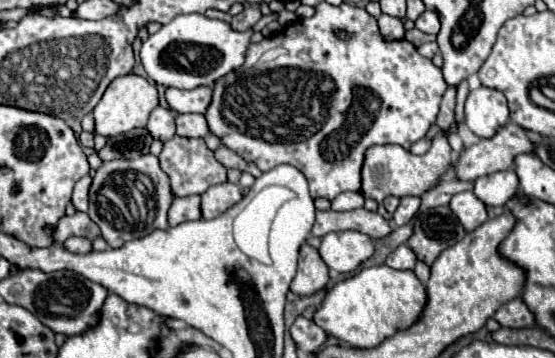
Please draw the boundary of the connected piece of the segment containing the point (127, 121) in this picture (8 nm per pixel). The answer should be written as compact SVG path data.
M135 73L117 77L105 91L105 95L101 97L101 101L97 103L97 107L93 109L93 117L95 117L95 133L105 135L105 137L113 137L113 135L121 135L127 133L135 127L145 127L149 113L159 105L157 99L157 89L153 83L149 83L145 77L139 77Z

